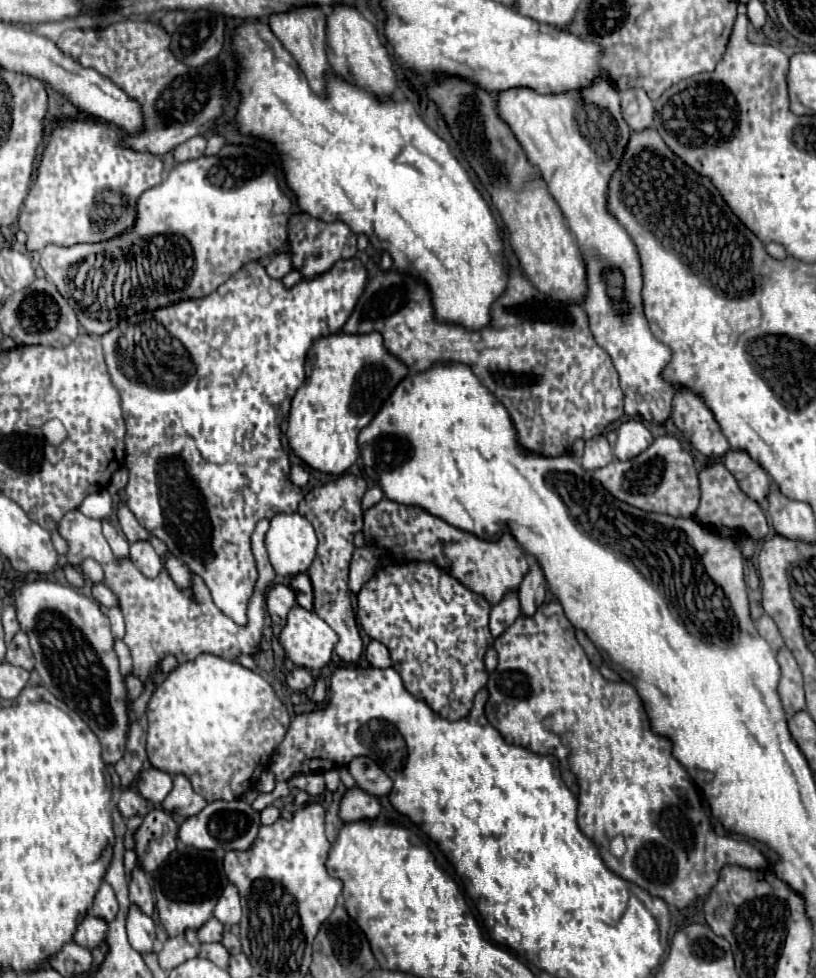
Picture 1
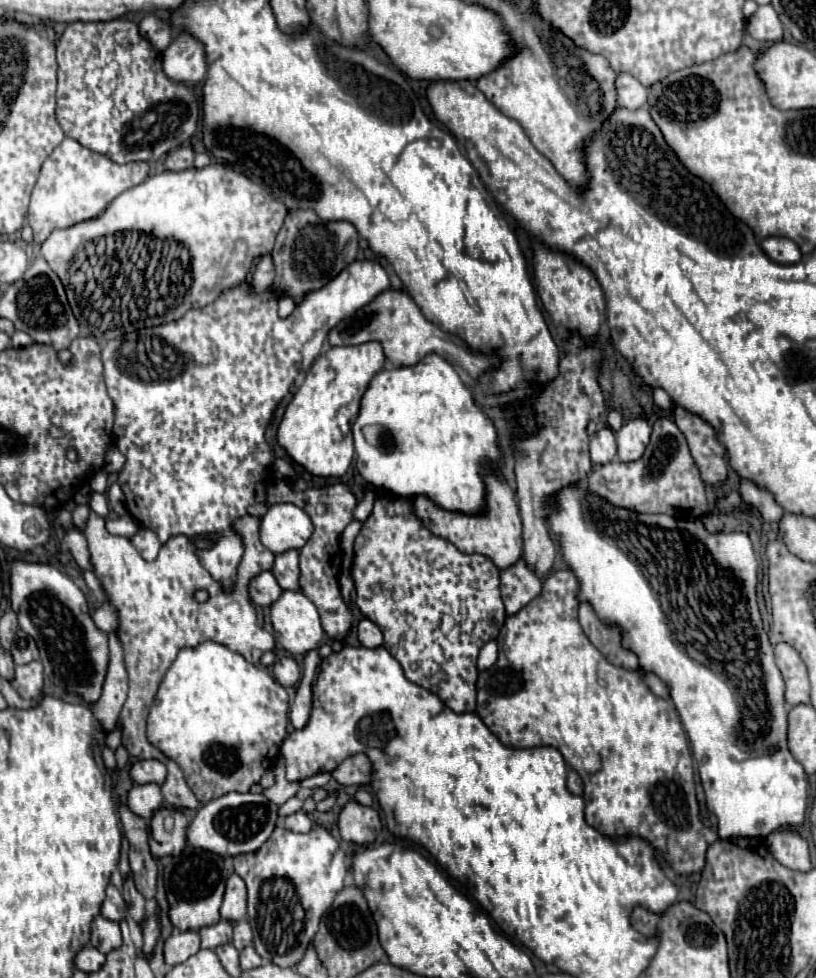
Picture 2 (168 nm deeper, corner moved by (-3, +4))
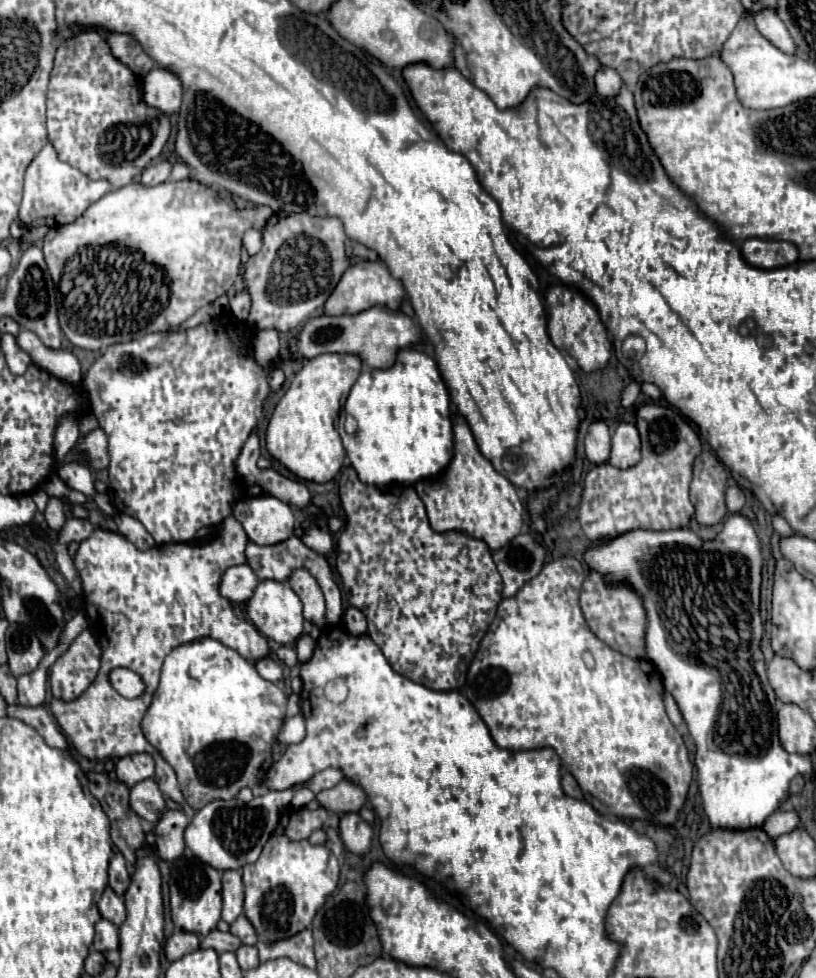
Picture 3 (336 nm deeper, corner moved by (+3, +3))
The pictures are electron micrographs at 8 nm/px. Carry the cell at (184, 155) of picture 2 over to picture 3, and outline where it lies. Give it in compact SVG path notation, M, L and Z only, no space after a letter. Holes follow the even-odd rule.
M160 160L160 162L156 162L156 164L150 164L150 166L142 172L142 178L140 178L140 180L142 180L142 184L146 184L146 186L162 184L162 182L168 180L170 172L172 172L172 164L170 164L168 160Z

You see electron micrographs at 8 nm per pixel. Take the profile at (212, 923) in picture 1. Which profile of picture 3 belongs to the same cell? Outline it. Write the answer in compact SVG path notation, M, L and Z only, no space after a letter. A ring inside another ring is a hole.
M212 930L208 936L200 938L200 948L212 948L216 952L234 952L240 948L240 940L230 934L230 932L220 932L220 930Z

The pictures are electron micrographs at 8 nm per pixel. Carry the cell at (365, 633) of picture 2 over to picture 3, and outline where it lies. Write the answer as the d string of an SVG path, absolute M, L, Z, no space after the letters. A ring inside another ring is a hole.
M348 608L344 614L344 622L346 622L346 630L352 636L364 636L368 632L366 616L358 608Z

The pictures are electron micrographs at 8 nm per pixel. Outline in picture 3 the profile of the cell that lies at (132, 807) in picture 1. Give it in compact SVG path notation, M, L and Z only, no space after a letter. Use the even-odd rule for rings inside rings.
M152 778L142 780L130 788L130 808L150 824L160 820L160 814L164 812L164 796Z

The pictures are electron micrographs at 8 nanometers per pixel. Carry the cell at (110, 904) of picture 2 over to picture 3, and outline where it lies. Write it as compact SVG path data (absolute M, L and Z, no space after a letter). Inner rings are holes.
M110 886L102 892L102 898L98 902L98 910L102 914L102 918L114 922L116 926L120 926L126 920L126 906L124 906L124 898L120 898Z

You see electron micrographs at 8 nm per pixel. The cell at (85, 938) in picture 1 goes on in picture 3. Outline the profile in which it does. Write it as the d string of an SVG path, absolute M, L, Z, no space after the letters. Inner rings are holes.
M100 918L96 924L94 924L94 930L96 930L96 936L94 936L94 944L92 948L106 954L110 950L116 950L120 946L120 938L118 938L118 928L116 924L112 924L110 920L104 920Z

